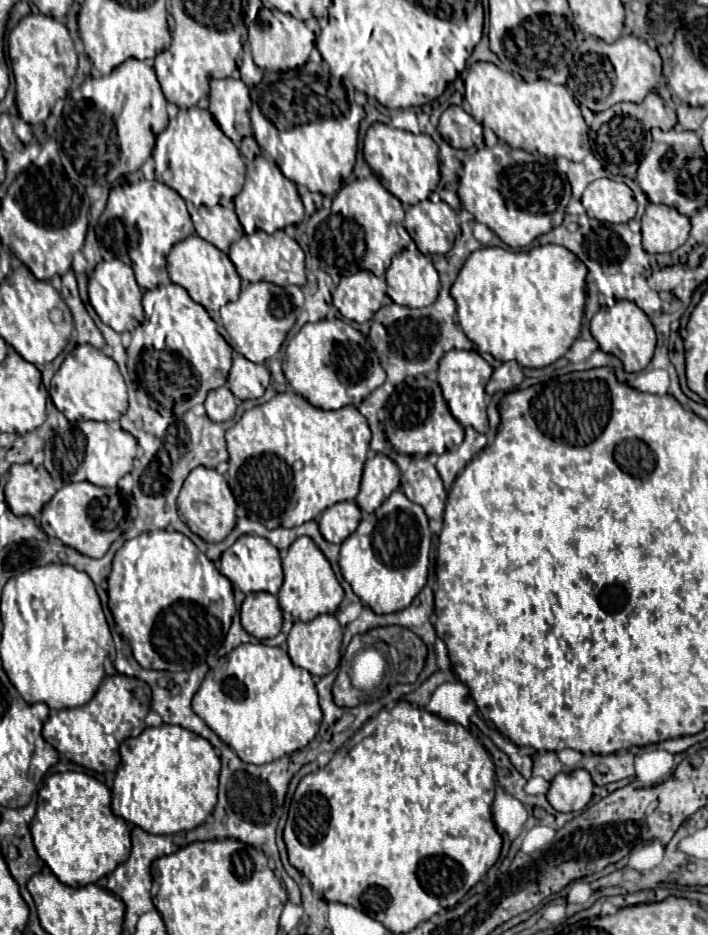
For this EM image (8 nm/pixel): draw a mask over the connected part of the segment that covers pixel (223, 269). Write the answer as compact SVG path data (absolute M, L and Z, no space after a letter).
M191 235L179 243L173 245L169 257L167 257L167 271L173 283L187 289L191 299L207 309L213 321L219 323L221 305L234 302L238 299L241 290L241 278L235 266L228 257L228 252L223 253L211 243L203 241L197 235Z

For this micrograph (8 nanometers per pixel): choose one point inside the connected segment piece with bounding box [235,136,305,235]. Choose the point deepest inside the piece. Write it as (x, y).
(268, 201)

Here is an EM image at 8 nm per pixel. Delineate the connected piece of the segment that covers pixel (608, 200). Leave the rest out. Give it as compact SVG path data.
M597 179L587 185L581 203L589 217L607 223L627 223L637 213L633 191L613 179Z

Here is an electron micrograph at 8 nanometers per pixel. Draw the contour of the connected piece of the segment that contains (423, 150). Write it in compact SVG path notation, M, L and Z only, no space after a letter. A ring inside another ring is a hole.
M373 123L363 141L363 155L383 187L393 193L403 205L415 205L427 199L439 183L439 147L429 135L413 135L389 127L385 123Z

